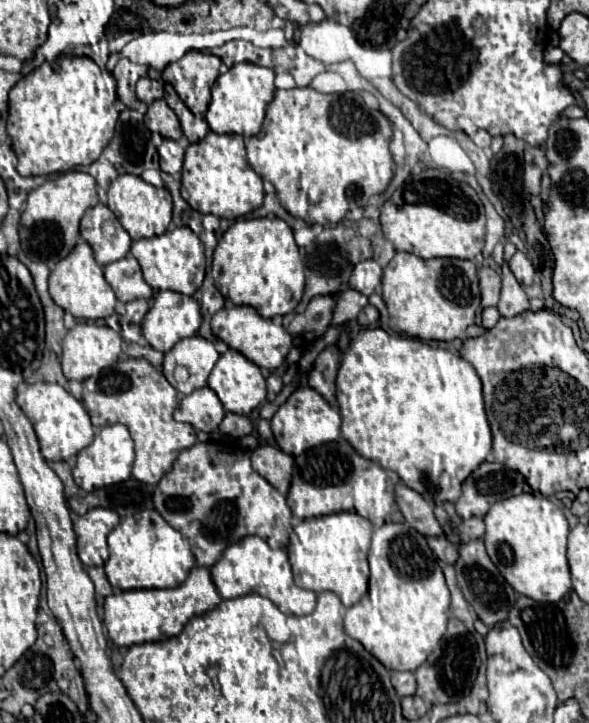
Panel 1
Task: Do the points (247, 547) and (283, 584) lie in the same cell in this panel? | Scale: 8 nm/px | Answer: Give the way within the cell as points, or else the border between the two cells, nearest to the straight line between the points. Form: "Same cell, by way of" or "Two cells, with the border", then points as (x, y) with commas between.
Same cell, by way of (251, 558)

